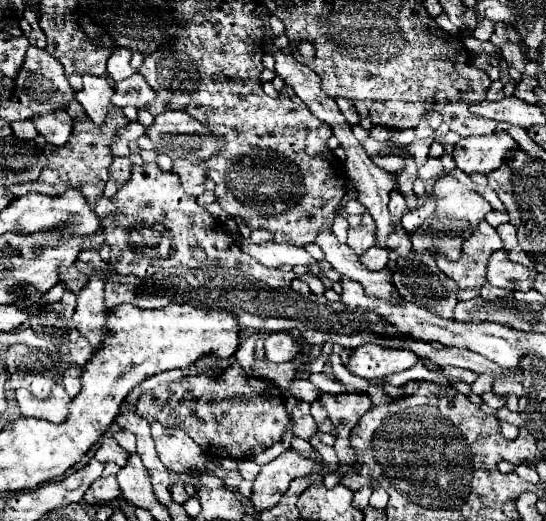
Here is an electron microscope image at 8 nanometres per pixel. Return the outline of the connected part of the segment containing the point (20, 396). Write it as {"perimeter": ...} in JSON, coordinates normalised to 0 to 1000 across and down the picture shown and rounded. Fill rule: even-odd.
{"perimeter":[[[101,741],[93,749],[93,760],[86,768],[71,768],[64,764],[53,749],[35,745],[31,749],[31,775],[38,783],[42,798],[57,798],[57,802],[79,802],[90,806],[97,814],[108,814],[123,802],[126,795],[126,775],[130,764],[123,760],[123,752],[115,749],[115,741]]]}

